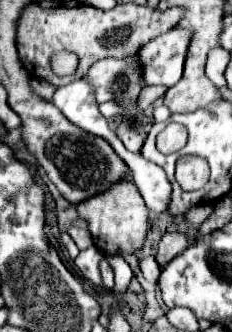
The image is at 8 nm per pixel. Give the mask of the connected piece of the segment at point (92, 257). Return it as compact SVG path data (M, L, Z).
M89 247L89 249L81 251L79 257L75 259L75 265L83 273L83 277L87 277L97 287L103 287L103 279L101 279L101 271L99 271L101 259L103 259L103 253L97 247Z

